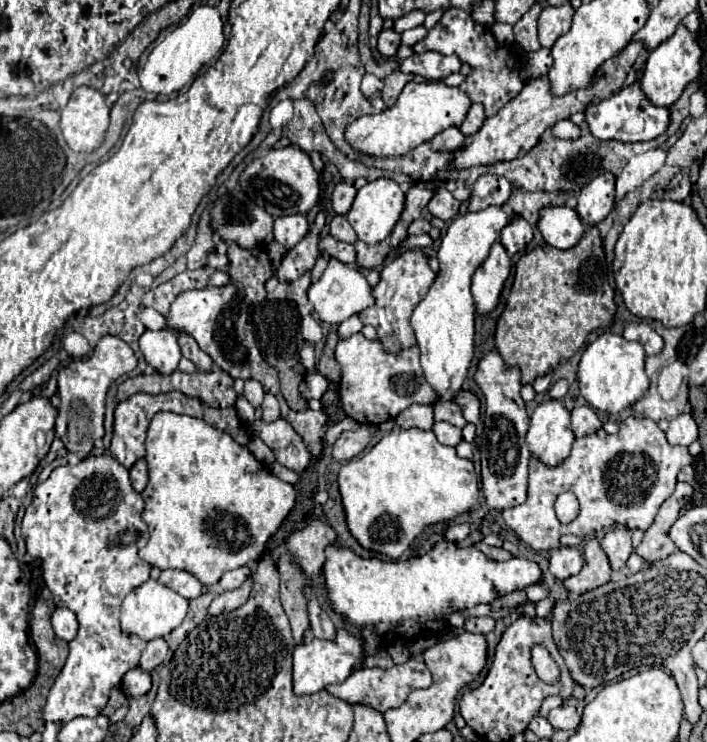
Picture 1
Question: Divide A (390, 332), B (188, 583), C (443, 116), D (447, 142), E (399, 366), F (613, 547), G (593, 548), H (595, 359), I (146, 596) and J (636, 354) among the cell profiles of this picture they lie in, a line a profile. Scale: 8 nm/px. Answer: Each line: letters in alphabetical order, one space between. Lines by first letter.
A
B
C
D
E
F
G
H J
I

